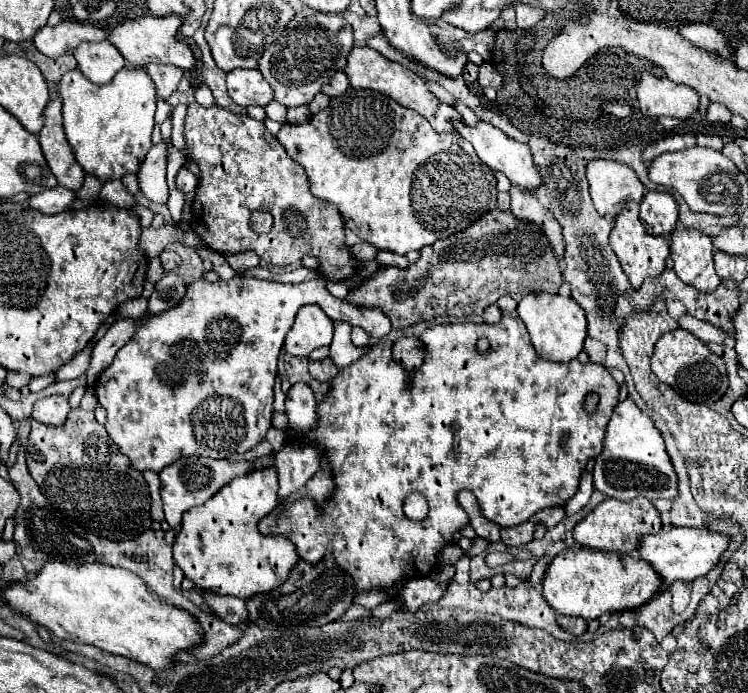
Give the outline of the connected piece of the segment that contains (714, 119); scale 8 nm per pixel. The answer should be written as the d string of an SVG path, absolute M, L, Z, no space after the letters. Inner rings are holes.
M711 103L711 105L709 105L709 111L707 111L707 115L705 115L705 119L707 119L709 123L729 123L731 113L729 113L729 109L727 109L725 105Z

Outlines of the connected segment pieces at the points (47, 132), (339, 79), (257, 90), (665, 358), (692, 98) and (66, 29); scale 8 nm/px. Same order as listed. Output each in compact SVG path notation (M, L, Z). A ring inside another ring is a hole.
M59 97L51 99L43 109L43 115L45 115L45 125L37 135L43 155L51 171L55 173L59 185L77 191L83 185L85 171L75 161L71 145L65 139L63 123L61 123L61 99Z
M339 71L339 73L335 73L335 77L331 77L331 81L327 85L323 85L321 91L329 97L335 97L335 95L343 95L347 89L349 89L349 79L343 71Z
M235 69L227 73L227 91L229 97L241 107L265 107L269 101L273 101L271 87L259 69Z
M681 327L663 333L663 337L657 341L653 357L651 357L651 371L663 383L667 383L669 387L679 391L689 401L715 403L725 395L725 391L729 387L727 369L725 369L723 359L719 355L711 353L701 339L697 339L693 333L689 333Z
M643 73L637 95L641 113L645 117L667 115L675 119L689 119L699 111L697 91L687 85L673 83L669 77L655 77L651 73Z
M61 21L57 27L43 25L41 29L37 29L33 45L43 55L57 59L65 53L71 53L83 41L103 41L105 37L107 37L107 31L93 27L91 23Z

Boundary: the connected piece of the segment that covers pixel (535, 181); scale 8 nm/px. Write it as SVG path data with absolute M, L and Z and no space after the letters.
M455 121L455 131L459 133L459 137L463 137L465 141L469 141L475 147L479 159L487 167L491 167L493 171L503 171L511 183L519 185L521 189L529 189L531 193L535 193L535 189L541 185L543 179L541 179L541 173L539 173L537 165L533 163L529 147L525 147L523 143L507 137L501 129L497 129L497 127L493 127L491 123L485 123L485 121L479 121L473 127L469 127L469 125L461 123L461 121Z

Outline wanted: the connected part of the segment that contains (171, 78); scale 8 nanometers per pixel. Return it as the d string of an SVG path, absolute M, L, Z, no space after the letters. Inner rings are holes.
M151 63L151 65L147 65L147 73L151 75L153 83L157 85L157 97L159 99L169 99L171 93L177 89L177 83L183 77L183 71L175 65Z

